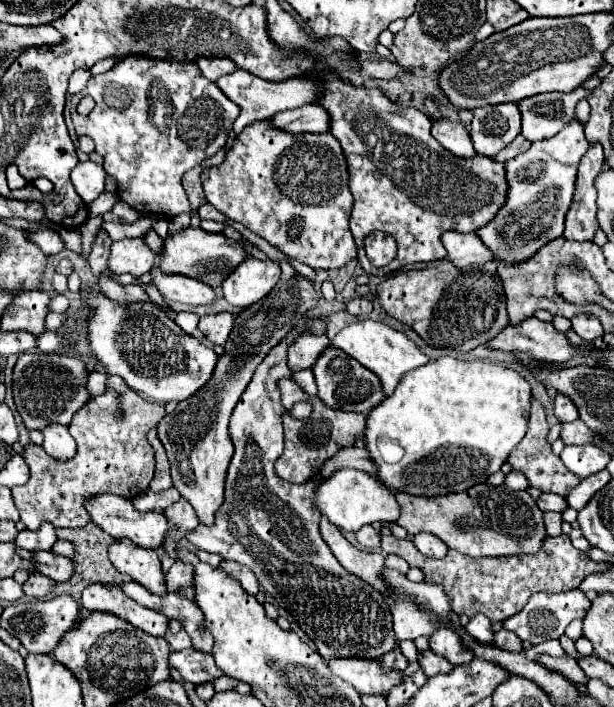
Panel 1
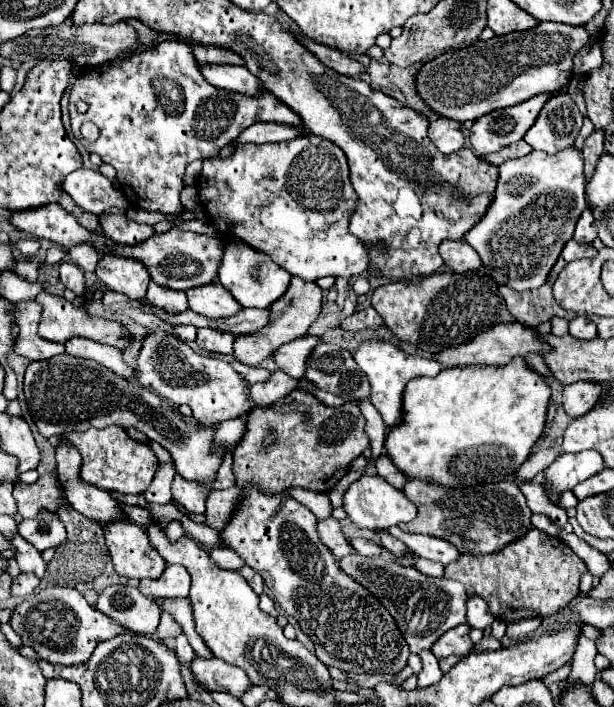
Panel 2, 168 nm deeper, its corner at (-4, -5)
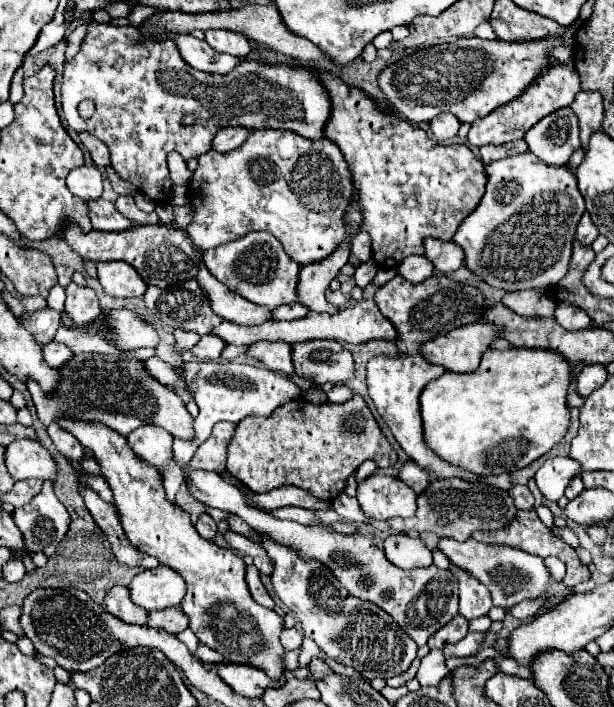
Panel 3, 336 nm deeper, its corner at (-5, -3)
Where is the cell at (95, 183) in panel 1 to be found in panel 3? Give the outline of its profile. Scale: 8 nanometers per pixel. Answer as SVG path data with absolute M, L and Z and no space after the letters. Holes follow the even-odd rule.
M82 165L72 169L66 177L66 185L76 197L84 201L94 201L102 197L102 175L96 167Z

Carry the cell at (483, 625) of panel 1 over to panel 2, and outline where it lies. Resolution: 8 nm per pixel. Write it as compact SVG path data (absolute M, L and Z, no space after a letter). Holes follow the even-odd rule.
M471 595L467 599L467 623L471 627L477 627L477 629L485 629L487 625L491 625L495 621L495 617L491 615L489 611L489 605L483 597L479 595Z

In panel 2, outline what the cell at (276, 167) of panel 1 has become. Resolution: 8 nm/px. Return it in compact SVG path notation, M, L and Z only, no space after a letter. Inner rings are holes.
M309 133L283 143L239 145L227 159L205 159L197 191L207 219L217 225L223 237L241 239L247 245L255 245L255 249L263 249L291 275L305 281L317 281L325 275L359 277L369 267L369 245L349 233L349 217L353 215L357 193L349 181L347 157L323 137Z

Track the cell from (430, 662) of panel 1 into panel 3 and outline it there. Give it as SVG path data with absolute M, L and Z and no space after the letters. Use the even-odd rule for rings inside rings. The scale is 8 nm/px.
M468 633L460 643L444 647L444 655L446 655L446 659L476 655L476 651L482 647L484 639L486 639L486 633Z

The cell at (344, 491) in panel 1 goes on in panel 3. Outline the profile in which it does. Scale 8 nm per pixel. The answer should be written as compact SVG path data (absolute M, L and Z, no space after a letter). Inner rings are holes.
M370 475L358 483L358 503L372 519L412 517L416 513L416 493L398 477Z

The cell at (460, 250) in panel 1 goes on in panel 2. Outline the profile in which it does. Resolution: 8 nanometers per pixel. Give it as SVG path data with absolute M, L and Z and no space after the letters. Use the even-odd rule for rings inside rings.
M463 239L459 241L443 241L439 245L439 255L443 257L443 263L453 271L453 273L465 273L465 271L475 271L481 267L479 255L471 245L465 245Z

